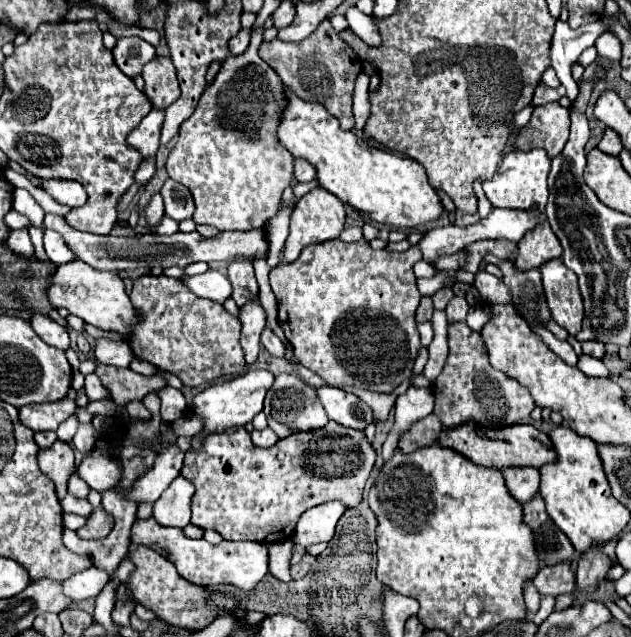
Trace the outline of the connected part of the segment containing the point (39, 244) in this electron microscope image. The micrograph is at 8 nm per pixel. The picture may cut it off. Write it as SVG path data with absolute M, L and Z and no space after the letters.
M27 226L27 232L29 232L29 236L31 236L31 242L33 242L33 246L35 246L35 254L37 254L37 258L41 258L41 260L47 260L45 258L45 250L43 250L43 234L41 234L41 230L39 228L33 228L33 226Z

